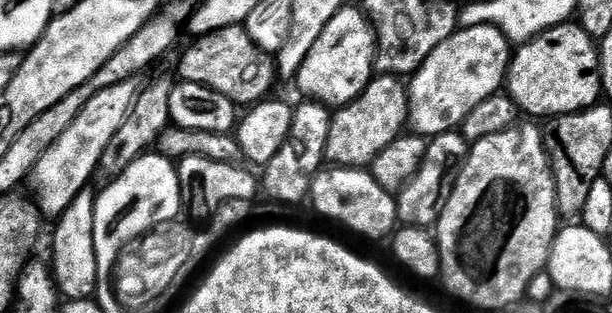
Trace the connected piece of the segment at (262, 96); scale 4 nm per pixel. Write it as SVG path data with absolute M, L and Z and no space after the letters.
M246 26L226 27L200 38L196 43L179 65L178 78L182 82L217 89L217 93L225 93L225 97L237 105L262 103L274 92L271 90L277 76L276 60L272 52L256 45Z

